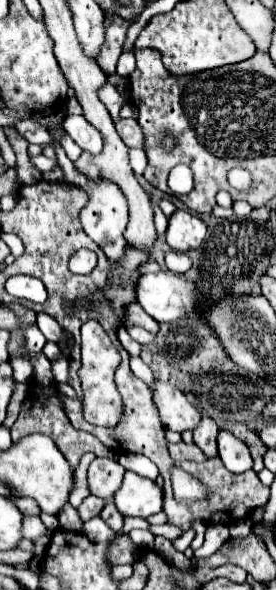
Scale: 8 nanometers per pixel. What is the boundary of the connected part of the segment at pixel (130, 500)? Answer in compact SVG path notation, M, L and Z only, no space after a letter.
M127 472L123 486L115 494L115 506L123 516L149 518L163 510L163 488L135 472Z

